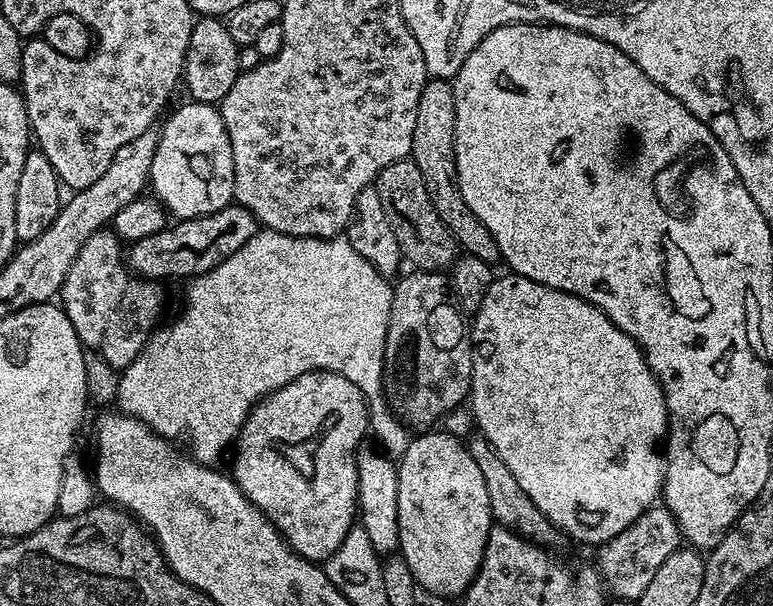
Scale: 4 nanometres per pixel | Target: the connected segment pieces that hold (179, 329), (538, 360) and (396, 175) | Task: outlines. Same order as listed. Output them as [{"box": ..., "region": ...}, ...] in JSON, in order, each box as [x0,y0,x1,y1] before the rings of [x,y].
[{"box":[115,230,412,466],"region":[[[260,230],[250,238],[250,242],[246,242],[246,246],[242,246],[242,250],[230,254],[230,258],[214,266],[214,270],[189,279],[187,284],[188,293],[184,296],[184,309],[181,310],[180,317],[173,324],[161,323],[142,346],[138,358],[134,358],[134,362],[130,362],[130,366],[126,366],[120,372],[115,398],[119,411],[128,416],[137,416],[142,423],[150,426],[152,431],[170,441],[185,440],[192,447],[191,455],[198,463],[212,466],[228,447],[228,451],[233,447],[234,441],[239,437],[241,426],[258,401],[269,396],[271,392],[277,392],[282,386],[294,382],[294,378],[307,372],[336,372],[354,383],[364,396],[369,411],[368,428],[376,436],[381,451],[394,460],[399,459],[399,456],[405,452],[412,437],[411,433],[400,418],[389,409],[384,397],[384,347],[386,330],[390,322],[393,285],[373,264],[366,262],[366,258],[362,258],[362,254],[358,254],[358,250],[354,250],[354,246],[346,238],[319,240],[313,236],[287,236],[281,232]]]},{"box":[470,275,668,546],"region":[[[497,275],[493,279],[490,290],[486,290],[486,298],[482,298],[482,306],[478,306],[478,310],[470,320],[472,349],[470,409],[475,427],[479,435],[491,442],[498,458],[506,462],[506,467],[509,468],[510,474],[514,474],[518,486],[522,486],[522,490],[530,494],[530,502],[534,502],[534,506],[538,506],[538,510],[542,510],[542,514],[550,518],[555,528],[559,528],[565,537],[573,536],[584,544],[593,546],[605,544],[610,538],[622,534],[626,526],[630,526],[640,515],[653,507],[661,495],[664,487],[664,457],[660,447],[668,430],[664,391],[650,370],[644,351],[626,333],[618,330],[618,326],[614,326],[614,322],[606,318],[602,309],[569,292],[542,286],[542,282],[534,282],[525,276],[507,275]]]},{"box":[374,158,458,272],"region":[[[409,158],[390,162],[376,175],[374,186],[378,190],[378,198],[382,198],[382,210],[386,210],[386,218],[390,218],[394,238],[398,238],[401,257],[407,263],[409,260],[413,269],[422,272],[444,272],[451,269],[458,255],[456,239],[442,218],[438,218],[434,202],[430,202],[430,194],[426,194],[422,170],[418,170],[414,161]]]}]

